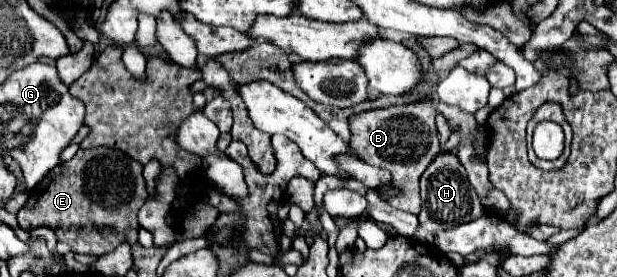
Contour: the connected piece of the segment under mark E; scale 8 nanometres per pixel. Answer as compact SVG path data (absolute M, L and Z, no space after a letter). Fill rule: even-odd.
M92 147L92 149L78 149L78 153L66 161L58 163L30 193L24 207L18 211L18 227L30 231L34 227L46 225L50 227L58 241L68 243L76 253L90 253L90 255L106 255L114 251L120 243L138 243L138 211L148 199L146 183L142 177L142 165L132 159L130 155L122 153L120 149L112 147Z

